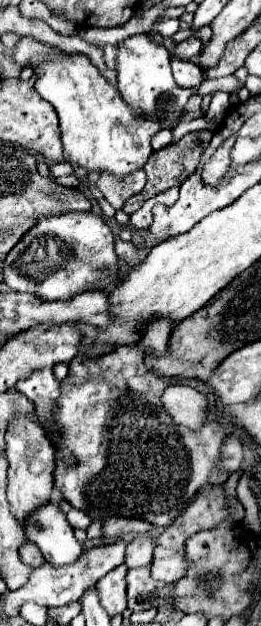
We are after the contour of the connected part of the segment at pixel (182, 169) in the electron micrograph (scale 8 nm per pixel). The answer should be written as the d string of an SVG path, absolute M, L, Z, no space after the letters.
M193 131L193 133L187 133L185 137L181 137L177 143L173 143L173 145L169 145L169 147L163 147L163 149L159 149L159 151L153 151L151 157L149 157L149 161L145 163L147 183L145 183L143 191L139 191L137 195L133 195L133 197L127 199L127 203L123 205L123 211L131 215L137 211L137 208L140 208L147 199L155 197L157 193L163 193L163 191L169 189L169 187L179 187L181 183L193 173L193 169L197 167L199 157L201 157L201 153L205 151L205 145L209 145L209 141L211 141L211 135L213 135L211 131Z

